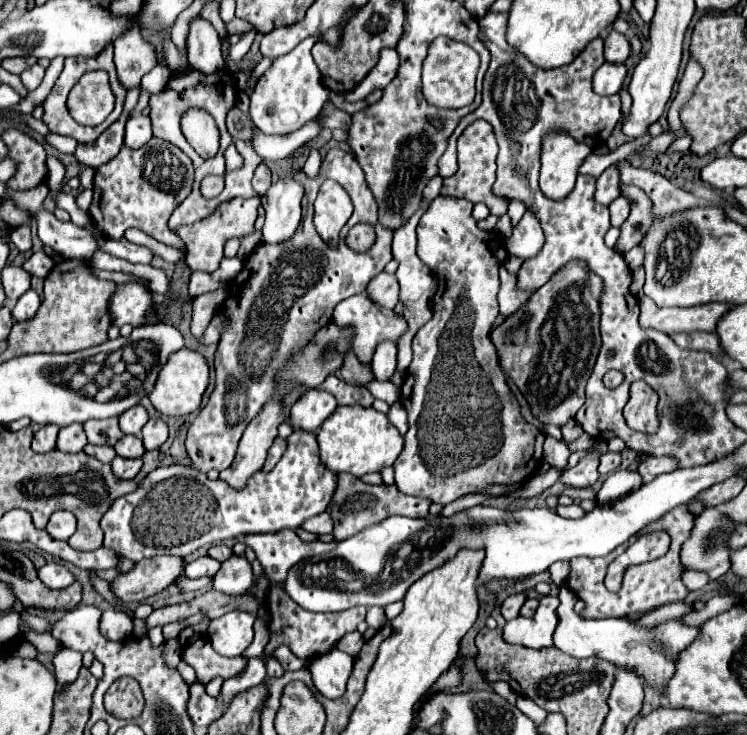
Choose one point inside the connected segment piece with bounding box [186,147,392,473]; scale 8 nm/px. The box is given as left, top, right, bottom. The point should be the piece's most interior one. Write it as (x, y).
(285, 293)

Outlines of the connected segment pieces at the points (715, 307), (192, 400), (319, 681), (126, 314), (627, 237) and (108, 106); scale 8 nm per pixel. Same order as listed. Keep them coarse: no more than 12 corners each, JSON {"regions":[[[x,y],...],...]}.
{"regions":[[[640,301],[640,327],[668,335],[714,331],[730,309],[656,307]],[[182,347],[148,395],[156,411],[184,417],[200,407],[208,361]],[[334,649],[310,663],[314,687],[340,699],[354,657]],[[140,283],[118,285],[110,299],[116,327],[144,325],[152,309]],[[620,185],[632,199],[620,227],[618,251],[630,251],[652,227],[652,201],[638,187]],[[90,71],[72,87],[72,119],[98,125],[114,109],[104,71]]]}

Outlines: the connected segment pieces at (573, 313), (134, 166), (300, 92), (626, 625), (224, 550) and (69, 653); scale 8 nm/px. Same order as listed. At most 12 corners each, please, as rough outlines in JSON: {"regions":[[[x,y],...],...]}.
{"regions":[[[572,261],[490,331],[542,423],[584,405],[602,279]],[[152,137],[96,169],[90,217],[106,237],[138,227],[176,247],[168,217],[194,165]],[[304,39],[258,79],[260,131],[316,119],[330,91]],[[564,583],[554,645],[630,667],[660,693],[696,627],[584,619]],[[212,545],[208,555],[222,563],[232,557],[228,545]],[[62,647],[54,655],[58,685],[74,681],[82,653]]]}

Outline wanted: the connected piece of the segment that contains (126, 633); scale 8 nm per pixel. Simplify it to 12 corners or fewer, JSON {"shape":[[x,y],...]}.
{"shape":[[102,611],[100,633],[120,641],[132,635],[132,619],[124,611]]}

